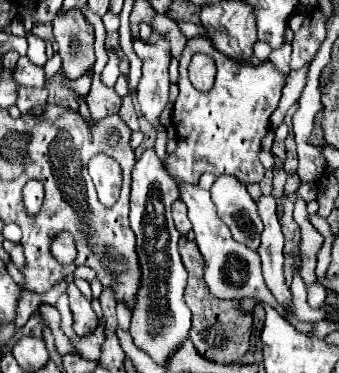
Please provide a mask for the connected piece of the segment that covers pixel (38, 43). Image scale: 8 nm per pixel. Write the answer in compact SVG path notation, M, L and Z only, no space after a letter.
M30 34L30 36L26 36L28 38L28 58L36 64L36 66L44 66L46 64L46 44L44 44L44 40L42 38L38 38L38 36L34 36L34 34Z

